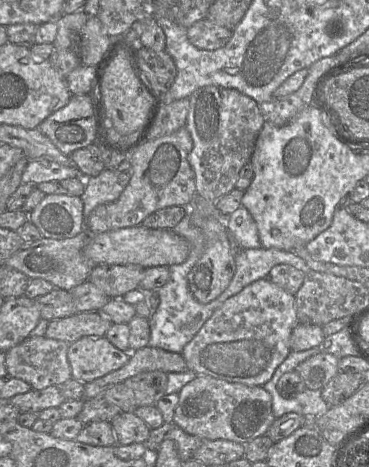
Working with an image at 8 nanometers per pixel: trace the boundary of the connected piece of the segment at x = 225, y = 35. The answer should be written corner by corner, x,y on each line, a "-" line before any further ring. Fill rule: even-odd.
206,17
187,28
187,35
191,44
197,48
216,50
226,45
231,38
232,30
220,26

